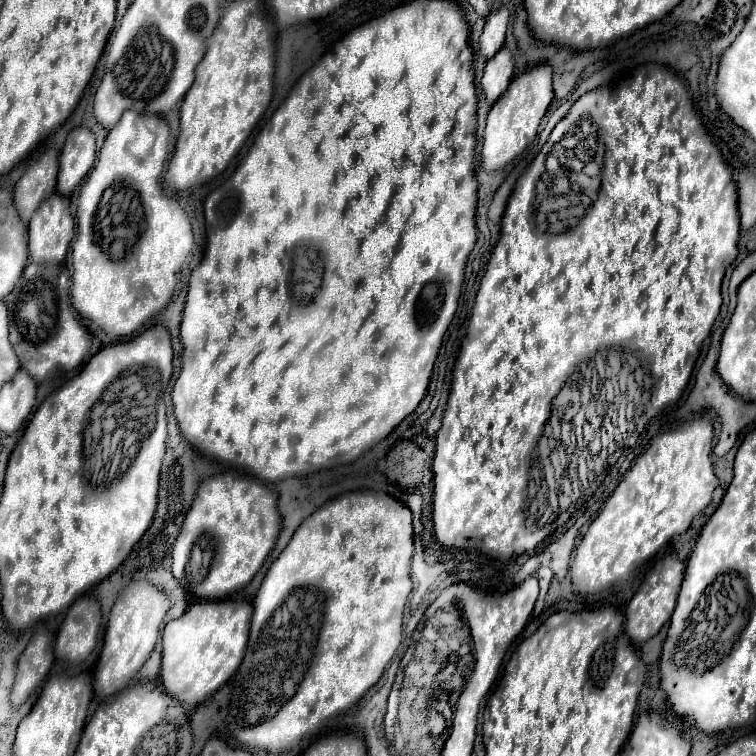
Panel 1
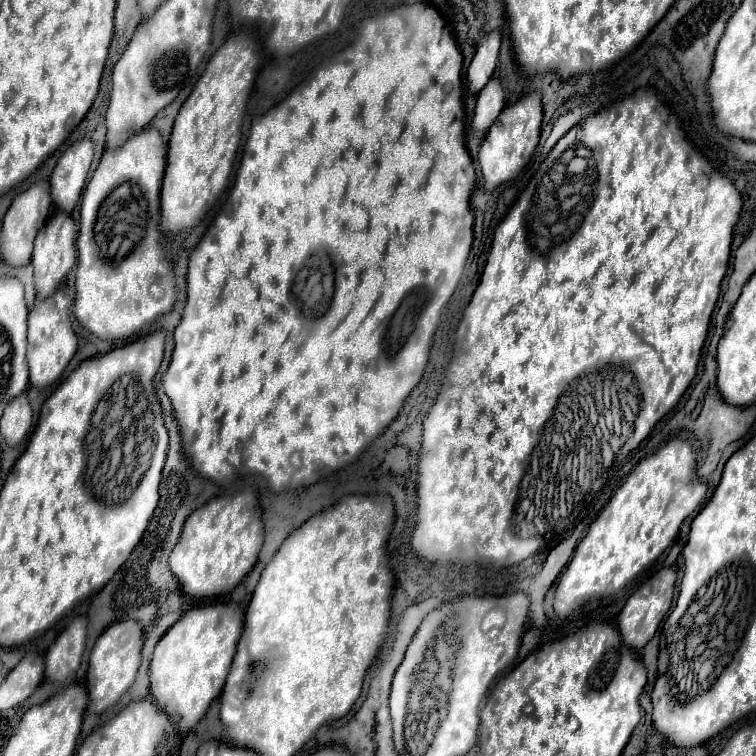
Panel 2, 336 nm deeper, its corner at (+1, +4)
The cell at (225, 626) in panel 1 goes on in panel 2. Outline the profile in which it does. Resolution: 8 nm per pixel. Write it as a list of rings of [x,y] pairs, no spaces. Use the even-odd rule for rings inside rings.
[[[206,605],[186,611],[158,641],[150,663],[150,693],[156,705],[172,717],[180,733],[192,731],[210,703],[222,693],[236,643],[242,635],[244,611],[236,605]]]

